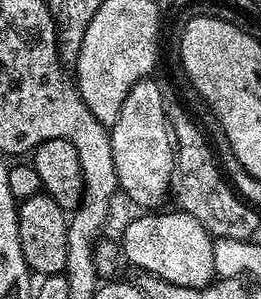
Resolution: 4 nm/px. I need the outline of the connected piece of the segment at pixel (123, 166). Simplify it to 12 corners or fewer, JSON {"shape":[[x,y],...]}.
{"shape":[[131,86],[109,128],[120,191],[141,210],[170,199],[165,96]]}

